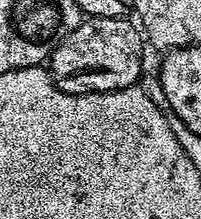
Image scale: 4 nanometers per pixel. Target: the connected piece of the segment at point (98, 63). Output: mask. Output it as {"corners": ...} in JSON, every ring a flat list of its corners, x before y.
{"corners":[[91,16,82,19,78,28,61,39,47,61,57,87,65,92,110,92,134,87,143,73,143,36,127,21,128,19,120,16]]}

